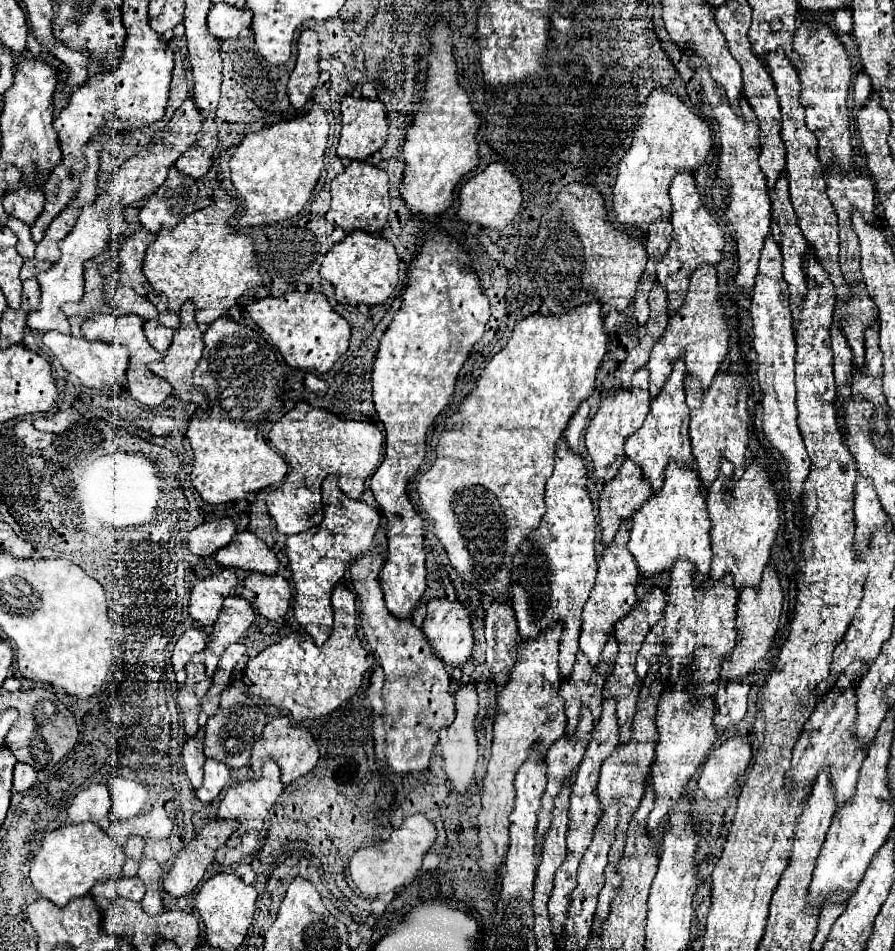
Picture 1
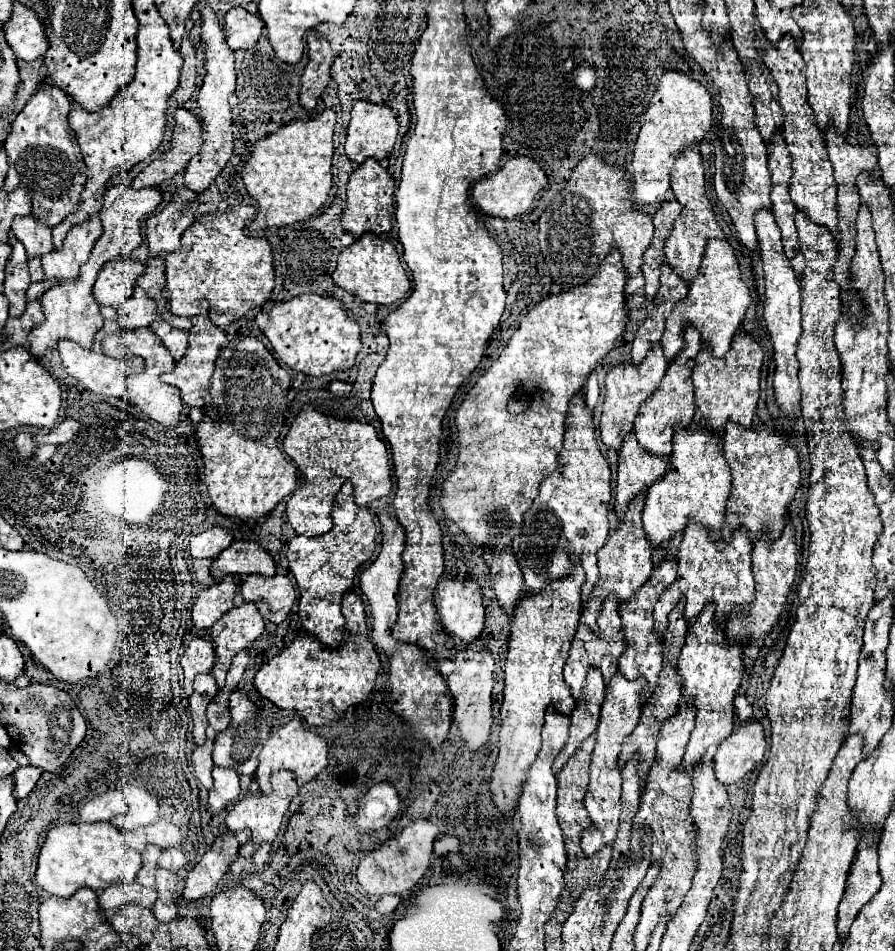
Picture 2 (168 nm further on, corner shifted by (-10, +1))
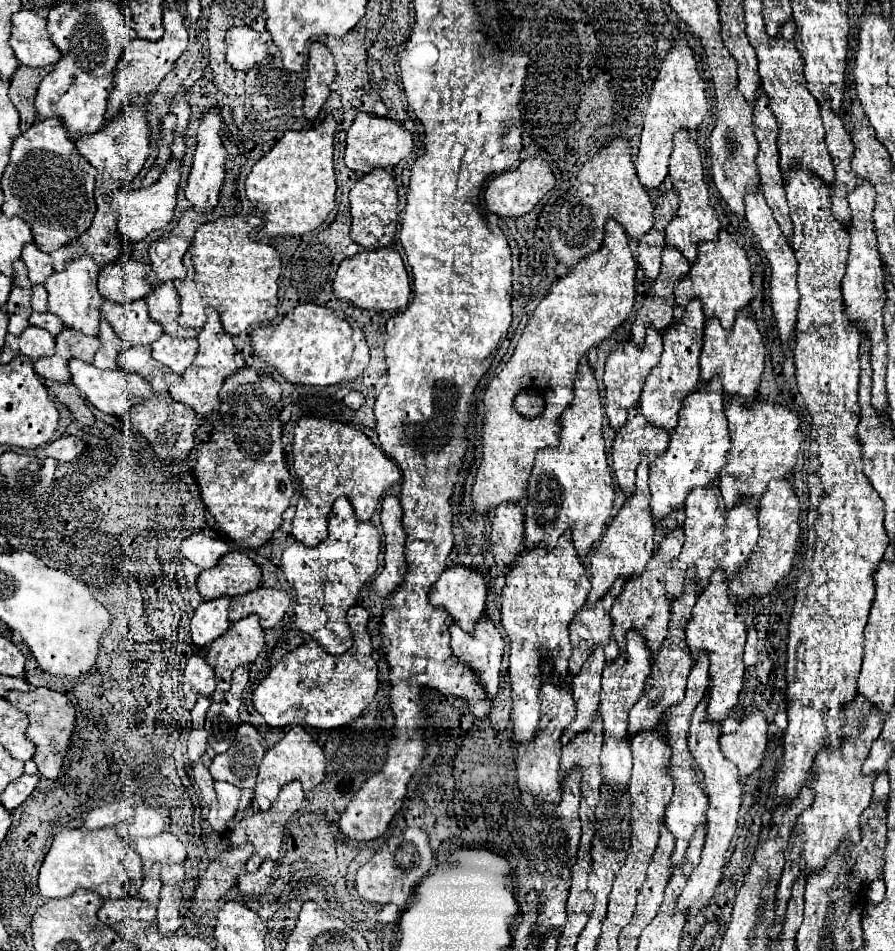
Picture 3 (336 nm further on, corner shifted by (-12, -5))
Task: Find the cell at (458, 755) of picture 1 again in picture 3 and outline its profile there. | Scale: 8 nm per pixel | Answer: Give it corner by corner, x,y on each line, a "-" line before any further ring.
482,616
472,634
462,632
456,624
450,626
452,650
462,664
466,664
476,676
486,692
488,700
494,700
498,692
500,662
504,656
504,642
494,622

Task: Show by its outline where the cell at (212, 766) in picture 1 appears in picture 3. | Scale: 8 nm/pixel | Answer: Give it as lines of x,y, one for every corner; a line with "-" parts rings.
214,782
214,790
216,790
218,800
210,806
208,822
212,824
212,828
222,830
234,818
234,814
238,810
240,788
230,782

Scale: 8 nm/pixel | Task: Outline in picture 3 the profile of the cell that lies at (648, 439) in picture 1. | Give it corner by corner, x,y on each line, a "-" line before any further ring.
692,300
686,306
684,318
678,326
670,326
664,334
664,352
660,364
652,370
652,374
646,378
642,396
640,396
640,412
646,416
648,424
662,428
666,432
672,432
676,422
678,422
678,410
682,408
682,400
696,392
700,388
700,350
704,344
704,314
702,314
702,304
698,300

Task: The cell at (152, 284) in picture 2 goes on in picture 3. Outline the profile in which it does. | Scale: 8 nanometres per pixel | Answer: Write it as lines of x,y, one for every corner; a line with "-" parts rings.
158,284
158,288
152,288
152,292
146,296
146,304
150,308
150,318
160,322
164,332
170,336
178,336
178,316
180,316
180,296
176,288
168,284

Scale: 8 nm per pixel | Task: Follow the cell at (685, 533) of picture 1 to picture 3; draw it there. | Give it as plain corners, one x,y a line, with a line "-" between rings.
718,378
710,380
710,384
702,384
694,394
690,394
682,408
680,418
670,434
668,450
662,458
656,458
650,464
650,512
654,520
662,520
672,512
680,510
686,502
690,490
698,486
718,484
718,476
726,466
726,454
730,450
728,422
724,416
724,398
722,398
722,382

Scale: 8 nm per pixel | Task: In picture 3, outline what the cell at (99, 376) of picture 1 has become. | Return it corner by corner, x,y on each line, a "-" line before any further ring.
70,360
70,376
72,376
72,382
76,384
76,388
86,396
86,400
94,408
98,408
104,414
114,414
120,418
130,414
130,408
134,406
134,402
154,396
148,380
142,380
142,376
126,372
122,368
100,370
94,364
86,364
82,360

